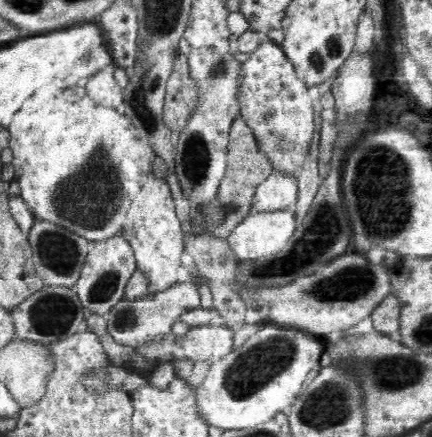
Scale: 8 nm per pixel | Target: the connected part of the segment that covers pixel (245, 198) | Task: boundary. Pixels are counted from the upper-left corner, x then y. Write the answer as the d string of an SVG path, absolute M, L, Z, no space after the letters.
M242 118L232 123L227 159L226 172L220 182L217 195L205 205L200 205L200 208L191 208L190 228L184 231L186 244L192 238L204 234L213 236L214 239L226 239L250 215L256 189L274 171L274 165L262 151L255 132Z

